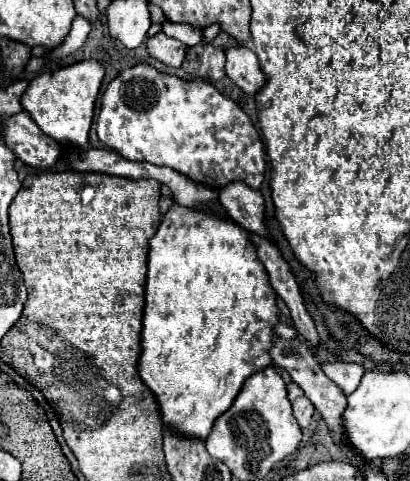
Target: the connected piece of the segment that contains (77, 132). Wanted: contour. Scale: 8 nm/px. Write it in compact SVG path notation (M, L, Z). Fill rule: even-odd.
M82 60L58 70L42 70L26 88L22 96L24 110L30 112L34 122L44 130L44 134L52 136L64 144L84 146L88 142L88 132L94 116L94 102L104 78L104 66L98 60Z

